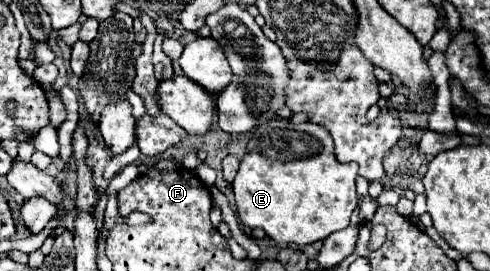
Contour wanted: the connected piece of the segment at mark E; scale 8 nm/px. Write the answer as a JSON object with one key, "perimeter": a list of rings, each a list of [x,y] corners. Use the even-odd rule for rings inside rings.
{"perimeter":[[[289,118],[269,120],[253,130],[253,136],[247,144],[247,154],[243,156],[237,176],[231,184],[235,192],[237,216],[241,224],[265,230],[265,234],[279,246],[285,246],[289,242],[305,246],[317,240],[325,240],[331,232],[345,230],[349,226],[349,218],[359,202],[355,192],[357,172],[357,164],[343,164],[337,160],[333,152],[333,140],[329,132],[325,132],[325,128],[319,124],[293,124]]]}

